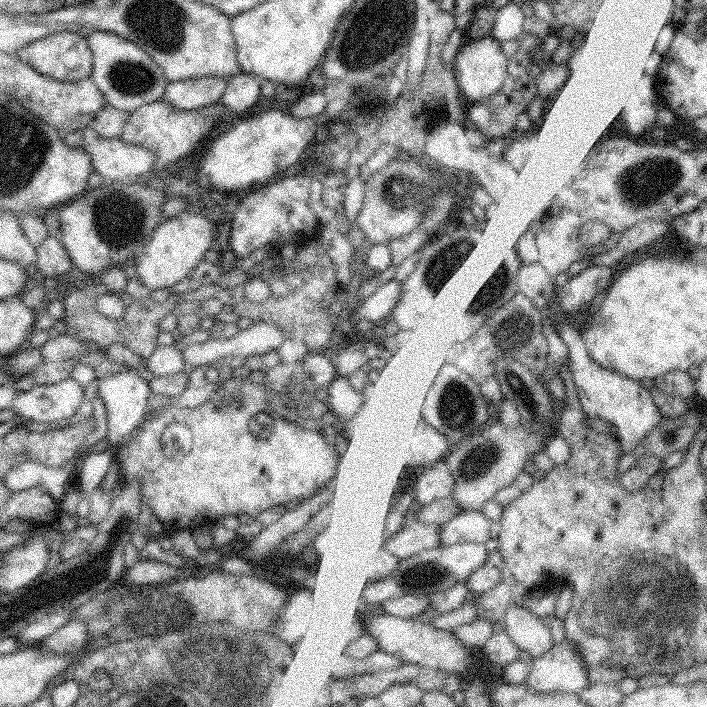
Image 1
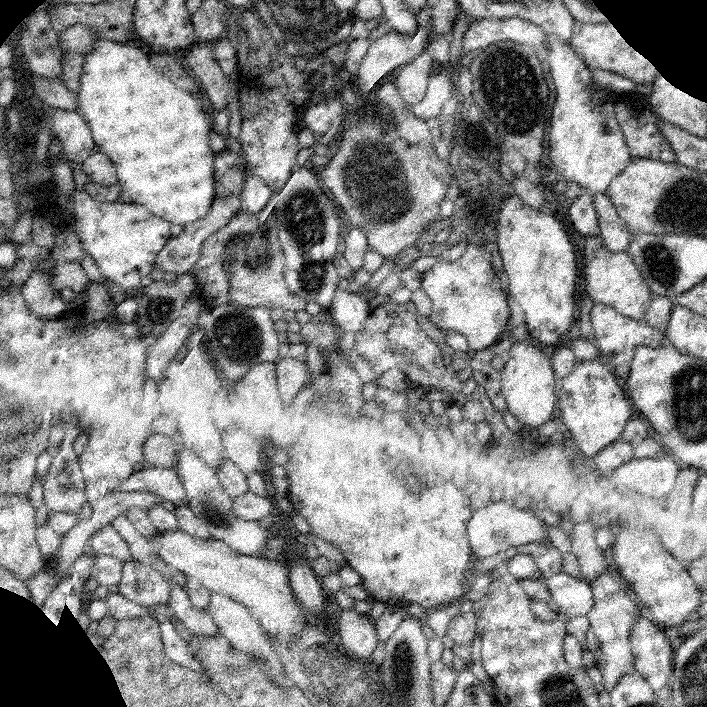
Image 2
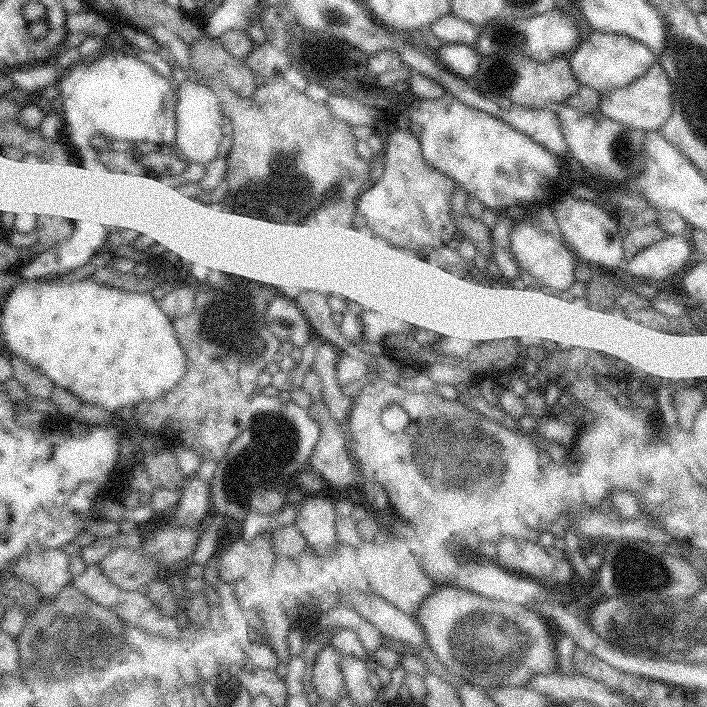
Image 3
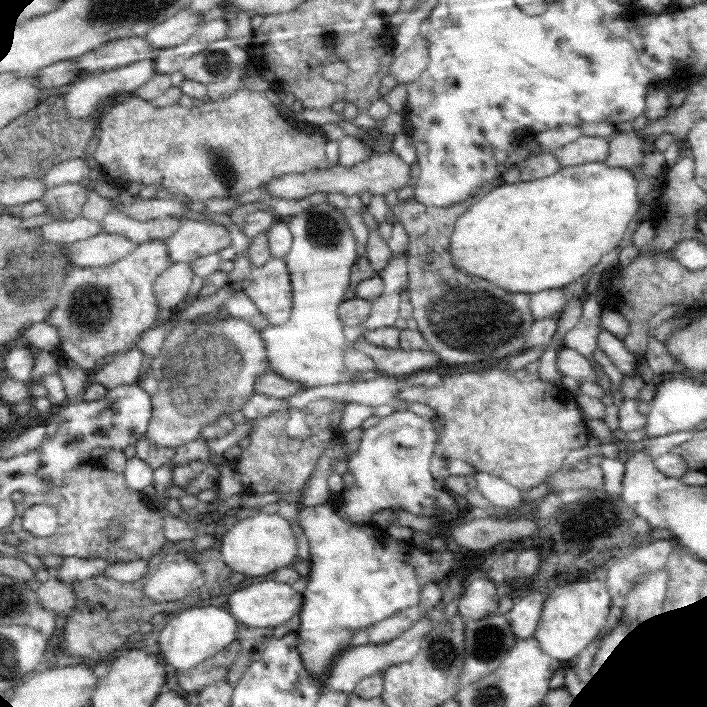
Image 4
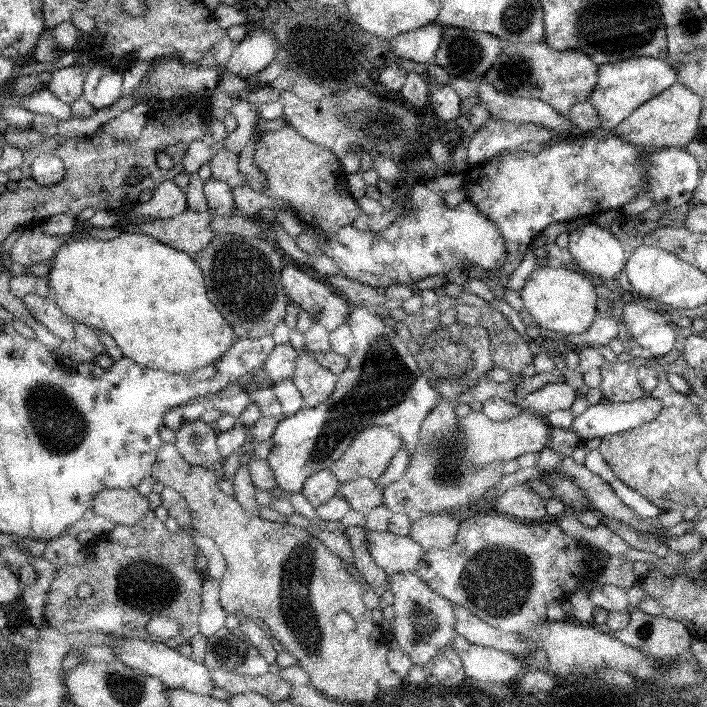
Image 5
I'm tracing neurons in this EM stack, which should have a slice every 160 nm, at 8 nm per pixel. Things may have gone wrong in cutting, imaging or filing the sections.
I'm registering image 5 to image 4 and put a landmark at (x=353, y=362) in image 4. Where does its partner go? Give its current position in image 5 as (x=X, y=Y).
(x=360, y=348)

